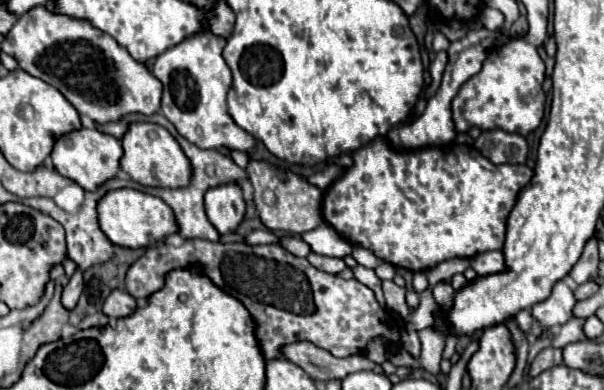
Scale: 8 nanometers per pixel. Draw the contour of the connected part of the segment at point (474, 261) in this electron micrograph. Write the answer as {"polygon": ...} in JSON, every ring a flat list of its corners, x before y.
{"polygon":[[496,250,496,252,484,252,480,256,474,256,474,258,470,258,470,264,476,270,476,274,480,274,480,276,500,274,500,272,508,270,504,254,500,250]]}

